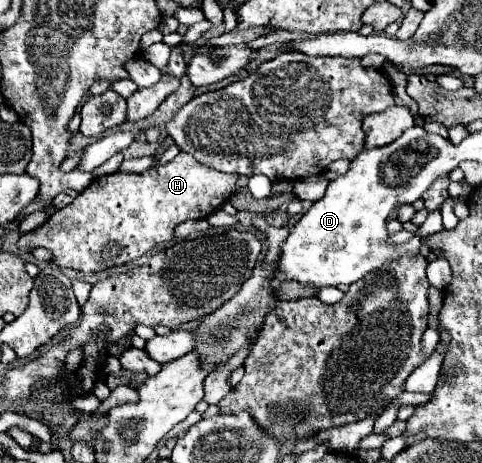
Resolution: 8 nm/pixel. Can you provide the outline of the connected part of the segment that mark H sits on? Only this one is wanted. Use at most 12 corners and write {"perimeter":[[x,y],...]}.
{"perimeter":[[189,153],[93,179],[19,237],[83,273],[137,261],[239,189]]}

